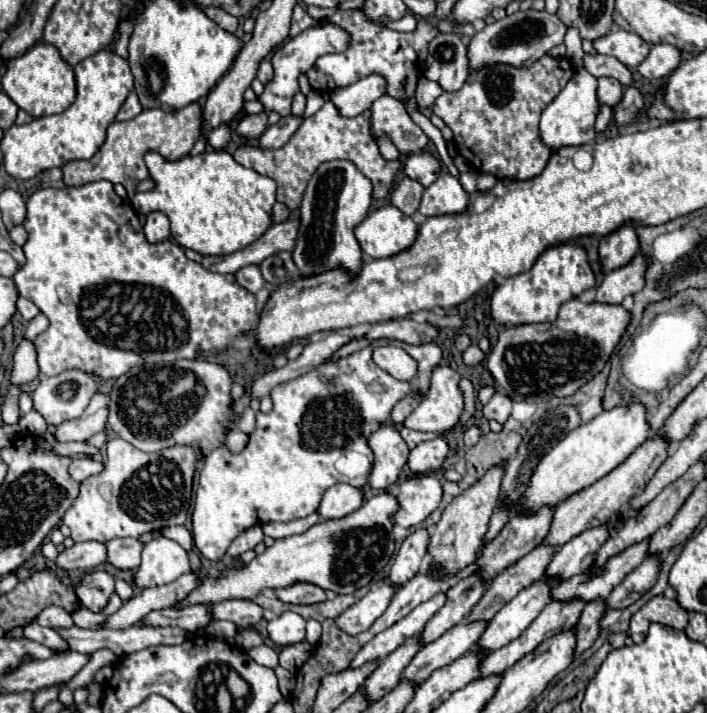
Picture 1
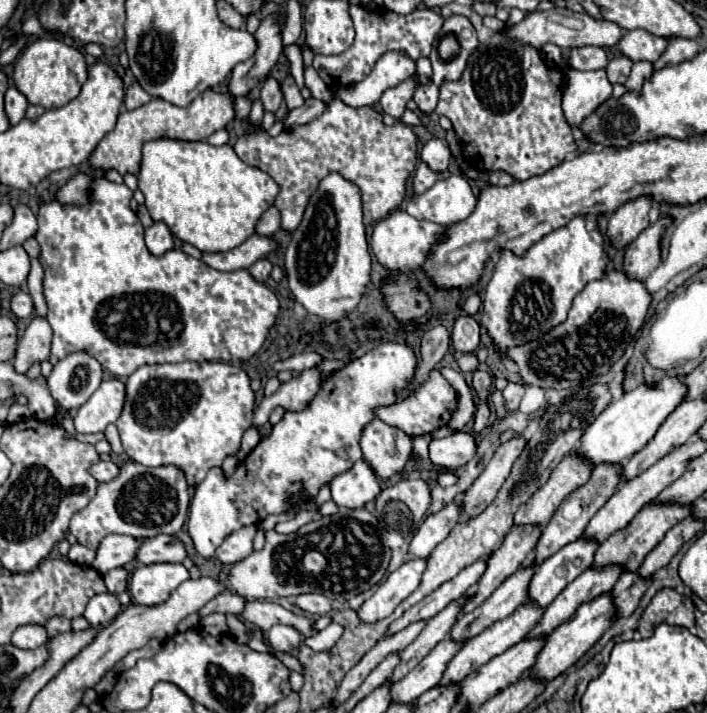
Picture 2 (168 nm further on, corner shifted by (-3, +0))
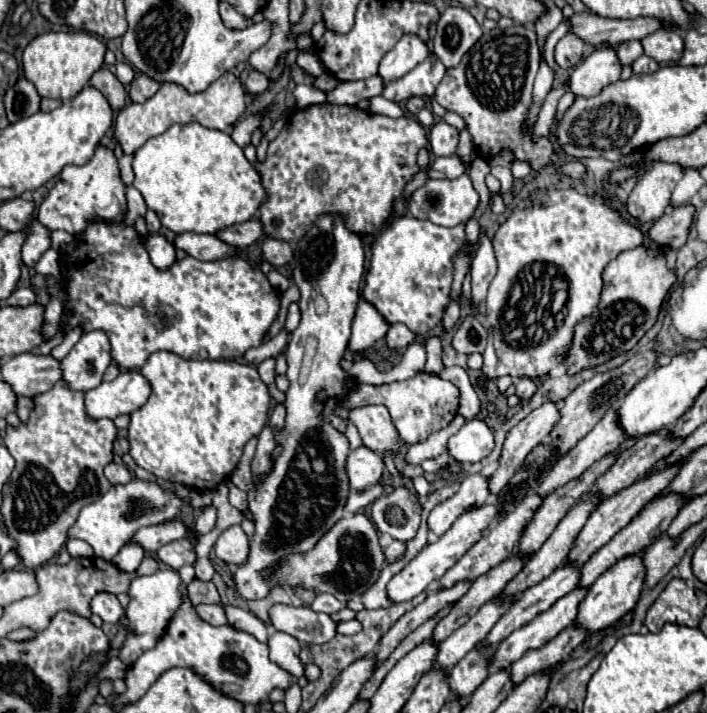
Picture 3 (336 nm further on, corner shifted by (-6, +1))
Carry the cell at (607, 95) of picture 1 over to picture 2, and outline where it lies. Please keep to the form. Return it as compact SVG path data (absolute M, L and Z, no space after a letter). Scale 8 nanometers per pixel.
M617 55L607 63L607 75L611 83L625 83L629 73L633 67L633 59L625 57L625 55Z

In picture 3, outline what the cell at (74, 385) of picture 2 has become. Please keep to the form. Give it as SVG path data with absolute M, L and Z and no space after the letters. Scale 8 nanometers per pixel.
M94 330L82 334L78 344L60 362L62 380L68 388L78 392L88 392L100 386L106 368L112 364L110 342L104 332Z

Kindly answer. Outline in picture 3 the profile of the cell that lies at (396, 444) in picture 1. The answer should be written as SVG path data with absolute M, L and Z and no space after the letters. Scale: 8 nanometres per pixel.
M364 406L352 410L350 420L356 424L366 448L382 456L386 452L396 456L400 452L404 442L400 440L400 434L396 432L396 426L392 424L392 418L384 406Z

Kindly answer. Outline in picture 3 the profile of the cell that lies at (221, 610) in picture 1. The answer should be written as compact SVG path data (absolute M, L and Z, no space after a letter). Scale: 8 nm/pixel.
M274 604L270 610L270 624L276 630L292 634L302 644L324 644L336 636L336 624L328 614L310 610L308 606L294 608L286 604Z

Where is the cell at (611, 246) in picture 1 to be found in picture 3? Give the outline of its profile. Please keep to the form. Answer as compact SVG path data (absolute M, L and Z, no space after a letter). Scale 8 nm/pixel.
M654 162L650 170L636 182L628 196L628 214L638 222L654 222L670 206L670 194L676 182L682 178L682 168L678 164Z

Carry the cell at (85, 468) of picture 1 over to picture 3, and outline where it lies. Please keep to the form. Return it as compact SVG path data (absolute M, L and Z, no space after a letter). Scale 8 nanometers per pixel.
M110 462L104 468L104 474L110 480L110 484L126 484L132 480L132 474L128 472L128 468L124 464L116 464L116 462Z

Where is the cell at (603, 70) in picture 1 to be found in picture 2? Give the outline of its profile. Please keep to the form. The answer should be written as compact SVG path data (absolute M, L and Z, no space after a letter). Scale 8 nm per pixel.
M601 47L569 49L569 67L579 71L593 71L607 65L607 53Z

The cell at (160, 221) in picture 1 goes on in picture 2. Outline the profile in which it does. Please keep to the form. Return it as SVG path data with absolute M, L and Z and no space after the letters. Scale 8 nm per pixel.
M153 223L149 229L145 229L145 245L151 255L161 257L163 253L173 249L173 235L169 233L169 227L163 223Z

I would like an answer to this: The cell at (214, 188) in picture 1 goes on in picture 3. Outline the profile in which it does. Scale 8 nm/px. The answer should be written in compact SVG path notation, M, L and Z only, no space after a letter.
M174 124L164 134L150 138L142 148L134 154L134 186L142 192L150 210L156 212L162 226L172 230L174 234L194 232L194 234L216 234L220 228L230 228L232 224L242 224L244 220L252 220L256 210L266 202L268 194L262 186L260 174L246 160L242 148L224 132L210 130L192 124Z

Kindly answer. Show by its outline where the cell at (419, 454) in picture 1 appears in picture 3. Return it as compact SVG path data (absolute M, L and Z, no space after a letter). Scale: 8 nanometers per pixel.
M474 418L466 422L460 432L450 436L448 440L448 454L454 462L460 462L462 466L480 462L486 458L494 448L494 436L492 430L486 426L486 422Z

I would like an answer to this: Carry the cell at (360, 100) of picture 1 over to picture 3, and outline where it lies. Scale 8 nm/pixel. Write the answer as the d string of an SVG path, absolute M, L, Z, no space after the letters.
M406 34L380 62L378 76L384 76L384 84L390 84L392 80L398 80L400 76L408 74L414 66L424 62L428 54L428 46L418 36Z

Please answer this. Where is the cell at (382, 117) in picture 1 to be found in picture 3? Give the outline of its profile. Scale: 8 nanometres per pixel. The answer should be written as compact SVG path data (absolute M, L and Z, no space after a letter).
M430 54L428 60L420 62L406 76L386 84L382 96L396 104L402 104L412 96L432 96L432 92L442 82L444 74L446 74L444 64L434 54Z

